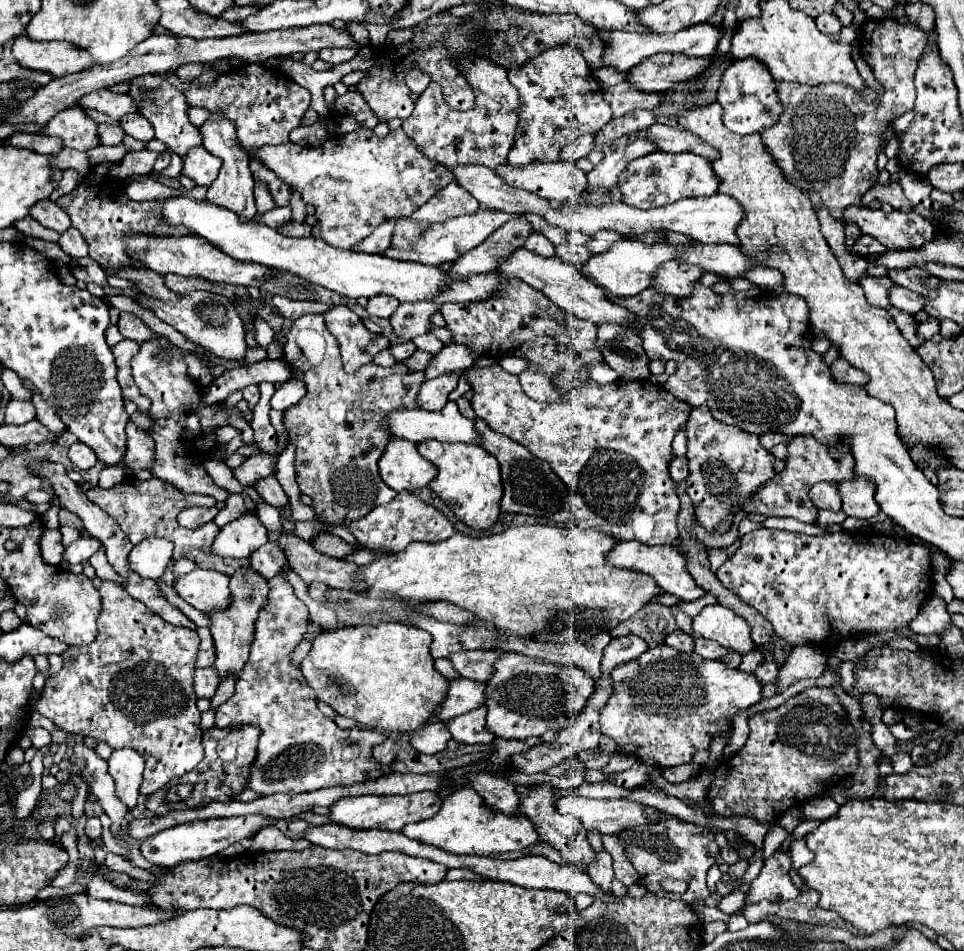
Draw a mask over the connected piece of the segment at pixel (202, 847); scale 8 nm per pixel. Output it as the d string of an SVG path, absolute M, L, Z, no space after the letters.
M241 816L241 818L219 818L219 820L199 820L193 824L181 824L167 828L165 832L159 832L155 836L149 836L141 842L139 850L143 852L143 858L161 868L175 868L185 860L203 860L209 856L215 856L217 852L225 850L227 846L249 838L259 828L269 824L269 818L265 816Z

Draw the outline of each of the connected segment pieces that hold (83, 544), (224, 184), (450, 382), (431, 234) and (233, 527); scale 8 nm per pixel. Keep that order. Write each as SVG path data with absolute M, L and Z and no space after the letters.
M77 538L73 544L69 544L63 550L63 560L69 564L87 562L89 556L93 556L93 552L97 552L99 546L101 546L101 542L95 538Z
M211 112L209 118L203 122L203 126L199 128L201 136L203 136L203 146L207 152L211 152L213 156L219 156L223 160L221 172L217 176L217 180L209 186L207 190L207 198L209 202L229 208L233 212L241 212L241 216L255 216L255 204L253 204L253 174L249 170L249 154L241 148L239 138L237 138L237 126L221 112Z
M461 370L445 372L433 380L425 380L419 390L419 404L425 410L441 410L447 404L447 396L457 388Z
M479 208L475 214L457 216L457 218L451 218L447 222L431 224L427 228L427 232L423 234L423 238L415 244L413 250L409 250L409 252L397 252L395 248L389 248L385 252L385 256L397 258L397 260L413 260L413 262L431 264L431 266L437 266L437 264L443 264L443 262L453 262L453 260L457 260L457 256L461 256L467 250L471 250L477 244L481 244L489 234L493 234L497 228L501 228L505 222L509 222L511 218L517 218L517 216L519 214L511 214L511 212L503 212L503 210Z
M251 512L221 528L213 542L213 554L219 558L249 558L261 544L269 542L267 528Z

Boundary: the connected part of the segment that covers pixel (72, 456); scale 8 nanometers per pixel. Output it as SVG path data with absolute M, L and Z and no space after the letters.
M75 442L75 444L69 446L69 460L75 464L75 468L89 470L89 468L95 466L97 456L95 456L95 452L89 446L85 446L81 442Z

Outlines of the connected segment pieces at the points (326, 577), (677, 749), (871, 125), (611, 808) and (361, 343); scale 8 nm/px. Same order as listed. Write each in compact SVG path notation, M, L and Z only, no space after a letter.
M281 530L279 534L279 546L287 554L291 568L295 568L295 572L303 578L305 584L325 582L335 588L345 588L345 584L349 584L349 576L353 576L353 572L357 570L355 564L329 558L317 552L303 538L285 530Z
M665 644L649 648L637 660L619 664L611 670L613 694L601 710L601 732L611 736L627 754L641 760L651 760L657 766L679 766L691 760L695 750L709 748L713 736L731 730L731 718L737 710L749 708L761 700L761 684L753 680L751 672L727 668L719 660L705 660L697 654L673 650Z
M897 20L865 22L865 24L863 24L863 32L861 32L861 52L863 52L865 62L871 66L871 70L873 70L873 74L875 74L875 80L883 86L883 96L879 98L879 102L877 102L877 90L875 90L875 88L855 90L855 88L849 88L849 86L845 86L845 84L805 86L805 84L797 84L797 82L775 82L775 86L777 86L777 96L779 96L779 102L781 102L783 112L781 112L779 120L777 120L771 128L765 128L765 130L761 132L763 144L765 144L765 148L773 154L775 162L777 162L777 164L779 164L779 168L785 172L785 176L787 176L787 180L789 180L791 184L795 184L795 186L797 186L797 188L801 188L801 190L815 190L815 192L819 192L819 194L821 194L823 204L829 208L829 214L831 214L835 220L841 220L841 210L845 210L849 204L859 204L857 196L861 196L861 194L863 194L869 186L873 186L873 184L877 182L879 170L877 170L877 166L875 166L875 164L877 164L877 156L879 156L879 152L883 152L883 138L881 138L881 134L883 134L883 132L885 132L885 130L887 130L887 128L895 122L895 118L899 118L901 114L905 114L907 110L911 110L911 108L913 108L913 104L915 104L915 86L913 86L913 76L915 76L917 62L919 62L921 54L925 52L925 48L927 48L927 32L925 32L925 30L921 30L921 28L917 28L917 26L913 26L913 24L903 26L903 24L899 24Z
M567 796L555 800L555 808L561 814L573 814L581 820L585 830L597 830L599 834L617 834L625 828L645 824L643 808L631 800L595 800L583 796Z
M335 306L325 312L325 322L341 346L343 368L347 374L355 374L357 368L373 362L381 350L389 348L389 340L383 334L369 332L361 318L345 306Z

